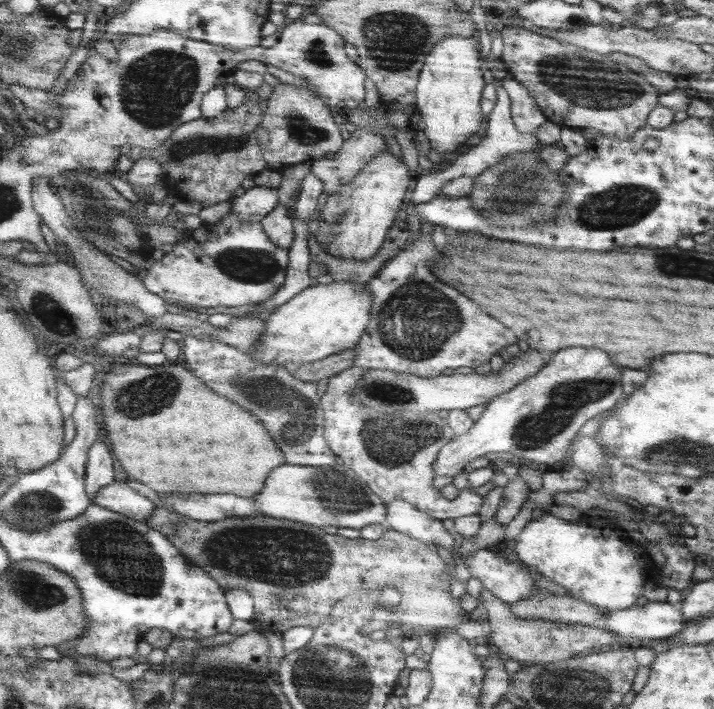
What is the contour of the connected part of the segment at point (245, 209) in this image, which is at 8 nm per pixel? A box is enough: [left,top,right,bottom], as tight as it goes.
[231,186,279,222]

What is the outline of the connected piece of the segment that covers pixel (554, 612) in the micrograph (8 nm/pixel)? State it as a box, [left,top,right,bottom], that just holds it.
[509,593,607,627]

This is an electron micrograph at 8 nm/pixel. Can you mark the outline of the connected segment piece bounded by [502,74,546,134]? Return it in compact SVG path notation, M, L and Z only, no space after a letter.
M509 74L502 78L502 87L510 99L510 117L514 127L522 133L531 133L546 121L539 107Z

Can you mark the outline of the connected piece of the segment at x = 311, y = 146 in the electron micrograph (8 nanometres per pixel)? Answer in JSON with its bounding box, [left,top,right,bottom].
[257,83,345,173]

